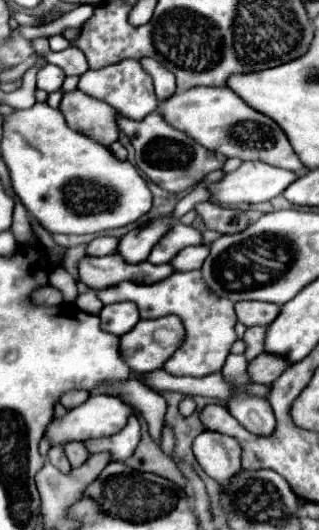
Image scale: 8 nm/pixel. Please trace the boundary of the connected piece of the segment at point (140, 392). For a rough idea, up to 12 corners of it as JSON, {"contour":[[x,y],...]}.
{"contour":[[137,378],[119,384],[127,402],[137,406],[155,442],[161,438],[165,398]]}

